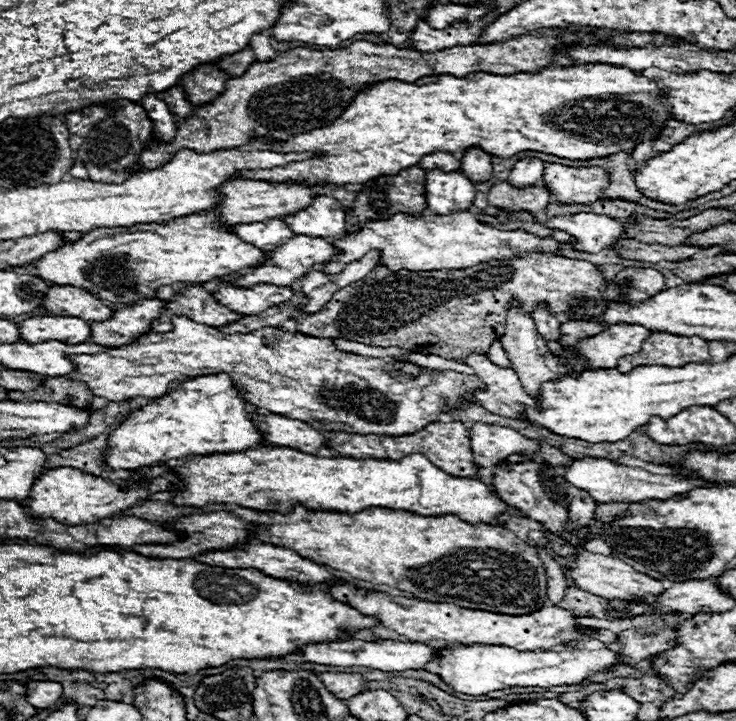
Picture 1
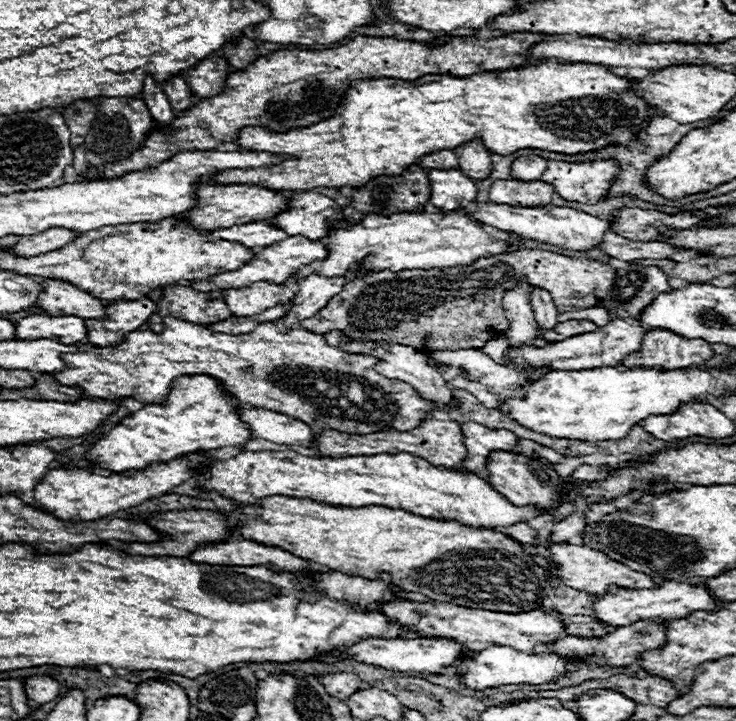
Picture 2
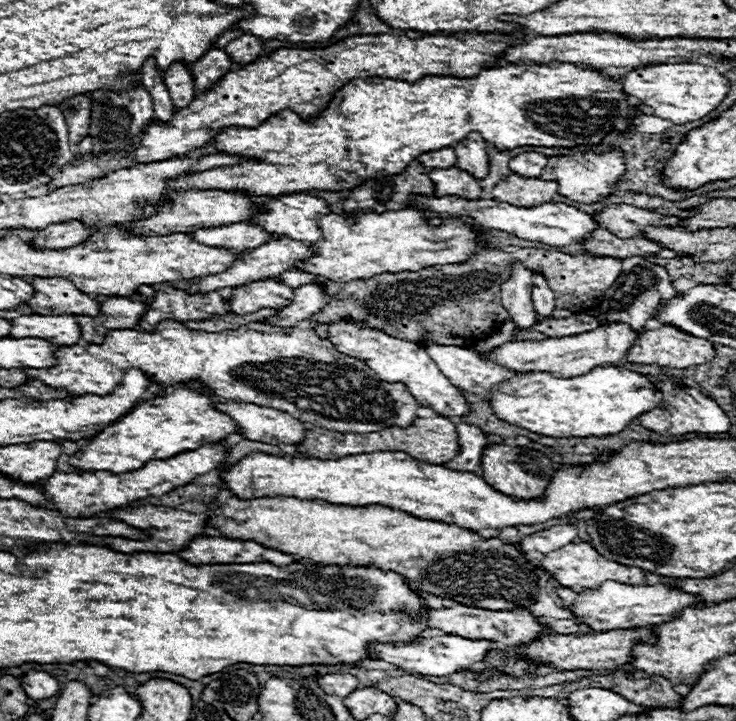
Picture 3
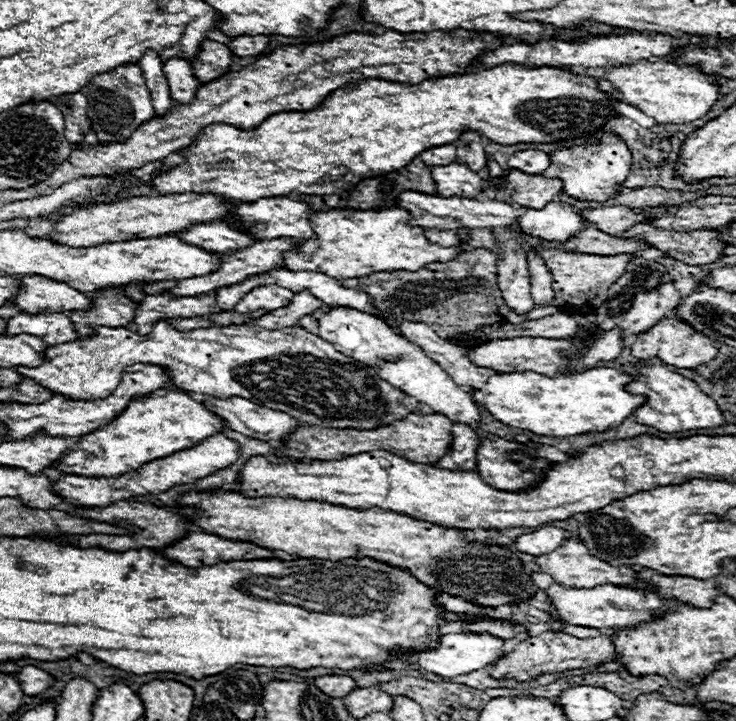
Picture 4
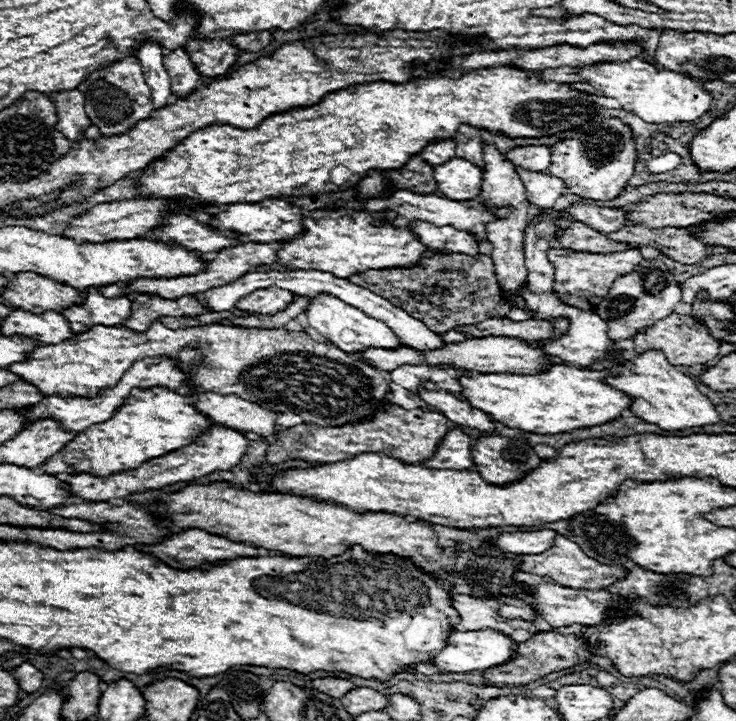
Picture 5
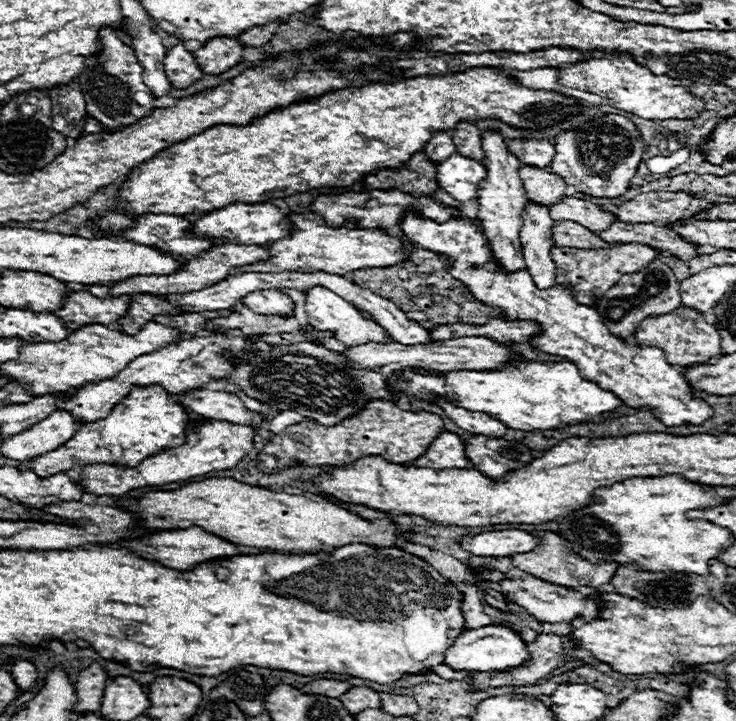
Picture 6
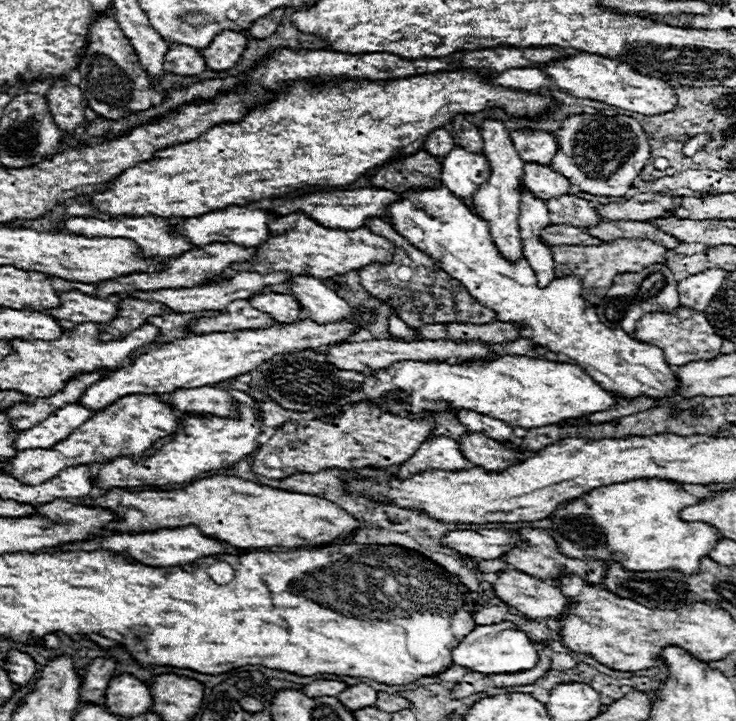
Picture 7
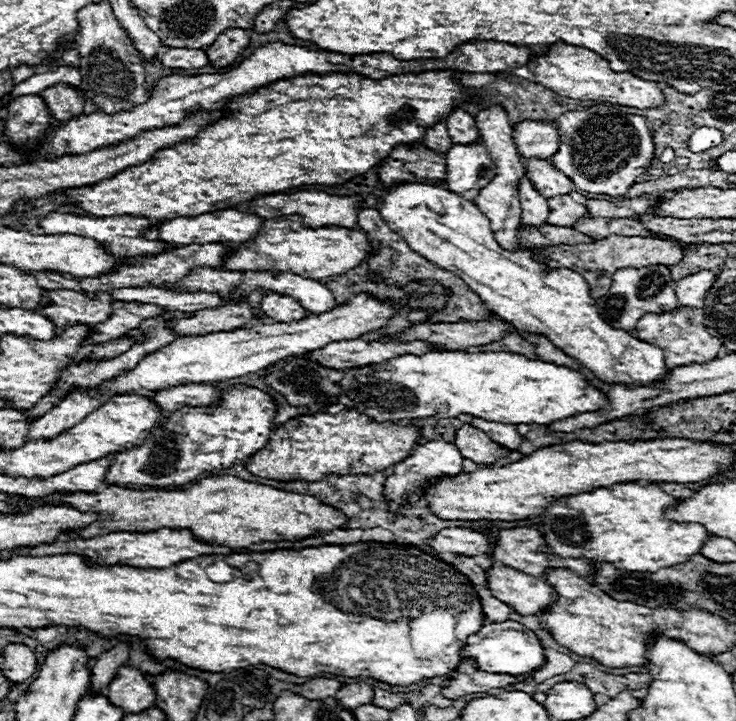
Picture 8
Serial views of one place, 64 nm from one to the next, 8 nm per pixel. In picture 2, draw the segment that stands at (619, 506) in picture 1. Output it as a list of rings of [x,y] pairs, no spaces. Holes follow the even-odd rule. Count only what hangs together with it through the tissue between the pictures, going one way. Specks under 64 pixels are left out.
[[[596,502],[596,504],[590,504],[590,506],[588,506],[584,518],[586,518],[586,522],[598,522],[604,514],[610,514],[610,512],[614,512],[614,510],[618,510],[618,508],[614,506],[614,502]]]

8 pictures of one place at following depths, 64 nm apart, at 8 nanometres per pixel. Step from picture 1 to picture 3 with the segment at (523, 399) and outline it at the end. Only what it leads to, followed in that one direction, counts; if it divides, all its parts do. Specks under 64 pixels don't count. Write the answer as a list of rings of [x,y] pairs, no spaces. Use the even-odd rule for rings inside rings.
[[[428,340],[424,342],[424,350],[456,388],[478,396],[490,396],[490,388],[494,384],[516,374],[490,360],[482,360],[476,350],[466,346],[442,346]]]

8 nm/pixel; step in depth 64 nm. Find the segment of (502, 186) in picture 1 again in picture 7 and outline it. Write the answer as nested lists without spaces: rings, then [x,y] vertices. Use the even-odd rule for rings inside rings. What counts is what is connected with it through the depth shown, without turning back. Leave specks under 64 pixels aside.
[[[526,164],[524,166],[524,176],[522,184],[536,196],[536,198],[558,198],[568,194],[568,188],[572,186],[562,174],[550,170],[550,166],[540,166],[540,164]]]

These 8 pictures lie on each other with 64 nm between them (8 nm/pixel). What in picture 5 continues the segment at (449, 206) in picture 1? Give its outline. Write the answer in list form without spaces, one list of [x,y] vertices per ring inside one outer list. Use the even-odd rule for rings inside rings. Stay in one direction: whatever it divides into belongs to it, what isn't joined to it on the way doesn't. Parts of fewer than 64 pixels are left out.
[[[450,158],[448,162],[434,166],[434,180],[448,200],[472,200],[480,194],[482,168],[462,158]]]

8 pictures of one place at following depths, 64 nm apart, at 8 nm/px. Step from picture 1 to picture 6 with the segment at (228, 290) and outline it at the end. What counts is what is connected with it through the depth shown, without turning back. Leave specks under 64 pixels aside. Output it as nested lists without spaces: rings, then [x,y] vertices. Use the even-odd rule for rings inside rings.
[[[260,290],[256,294],[248,294],[242,302],[256,314],[284,314],[286,318],[294,318],[294,302],[280,290]]]

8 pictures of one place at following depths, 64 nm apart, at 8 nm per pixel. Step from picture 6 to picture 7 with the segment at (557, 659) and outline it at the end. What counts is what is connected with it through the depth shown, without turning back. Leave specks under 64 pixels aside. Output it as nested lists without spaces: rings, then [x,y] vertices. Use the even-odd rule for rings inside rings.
[[[538,650],[540,662],[526,672],[516,672],[516,674],[480,674],[480,672],[468,672],[450,692],[452,698],[466,698],[476,692],[486,692],[490,688],[504,688],[504,686],[522,686],[522,684],[532,684],[538,678],[544,676],[544,672],[550,668],[550,658]]]

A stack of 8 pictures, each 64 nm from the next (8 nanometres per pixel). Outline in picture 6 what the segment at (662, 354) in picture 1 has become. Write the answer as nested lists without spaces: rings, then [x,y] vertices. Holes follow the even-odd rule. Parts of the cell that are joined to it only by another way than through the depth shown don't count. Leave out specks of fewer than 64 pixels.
[[[678,308],[670,314],[662,316],[648,316],[644,322],[640,322],[638,330],[634,332],[636,344],[640,346],[656,346],[662,348],[666,354],[666,360],[672,366],[688,366],[690,362],[708,362],[710,358],[720,354],[720,336],[718,330],[708,324],[700,312],[688,310],[688,308]]]

